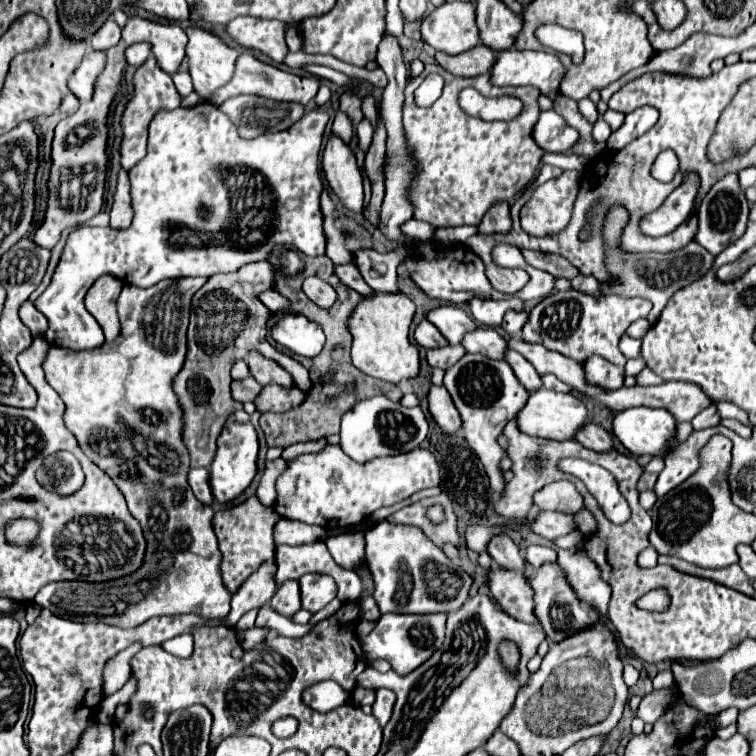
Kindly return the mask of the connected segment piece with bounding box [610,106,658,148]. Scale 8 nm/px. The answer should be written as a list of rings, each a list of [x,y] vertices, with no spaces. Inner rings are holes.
[[[642,106],[638,110],[626,114],[626,122],[622,124],[622,128],[612,132],[610,146],[624,148],[632,140],[636,140],[642,134],[646,134],[656,122],[658,122],[658,110],[652,108],[652,106]]]

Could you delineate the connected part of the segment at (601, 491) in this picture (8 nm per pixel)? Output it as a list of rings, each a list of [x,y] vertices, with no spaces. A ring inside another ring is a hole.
[[[562,458],[558,462],[558,468],[566,474],[578,476],[586,484],[586,488],[602,506],[602,511],[612,523],[620,525],[630,518],[629,505],[618,490],[612,474],[582,458]]]

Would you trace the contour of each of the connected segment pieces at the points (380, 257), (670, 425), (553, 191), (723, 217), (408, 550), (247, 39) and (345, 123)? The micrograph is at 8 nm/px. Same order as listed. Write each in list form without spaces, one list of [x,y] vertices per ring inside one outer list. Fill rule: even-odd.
[[[360,250],[356,252],[356,266],[364,276],[364,282],[380,292],[398,294],[398,276],[396,276],[396,260],[392,252],[378,250]]]
[[[648,406],[628,408],[620,414],[616,414],[612,426],[614,426],[614,436],[636,456],[640,456],[640,454],[666,456],[670,450],[668,444],[676,438],[676,420],[664,408],[648,408]]]
[[[562,172],[534,190],[530,202],[520,212],[522,228],[532,236],[562,232],[570,218],[580,188],[580,172]]]
[[[726,174],[722,180],[718,180],[712,186],[712,190],[704,196],[698,208],[698,234],[694,240],[716,256],[728,244],[736,242],[744,234],[746,222],[748,222],[748,202],[744,198],[744,192],[740,190],[736,174]]]
[[[382,520],[366,530],[366,540],[364,532],[348,532],[342,536],[331,536],[326,544],[333,559],[346,570],[356,572],[368,564],[374,578],[372,596],[382,614],[448,614],[458,610],[468,598],[472,578],[462,568],[454,566],[454,562],[416,526],[388,524]],[[398,572],[404,572],[404,576]]]
[[[240,16],[228,24],[228,32],[246,48],[258,48],[276,62],[282,62],[288,46],[284,42],[286,24],[280,20],[256,20],[252,16]]]
[[[336,112],[332,122],[332,134],[336,134],[344,144],[352,142],[352,124],[344,112]]]

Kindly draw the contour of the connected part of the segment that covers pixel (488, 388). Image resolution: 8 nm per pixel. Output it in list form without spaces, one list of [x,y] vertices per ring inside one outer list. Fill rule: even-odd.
[[[464,354],[462,360],[450,366],[444,376],[444,386],[462,416],[462,432],[466,436],[466,442],[484,464],[484,470],[490,478],[490,488],[496,494],[502,494],[506,482],[500,468],[500,460],[506,456],[506,452],[498,444],[498,436],[502,434],[504,426],[520,412],[520,408],[524,408],[530,392],[518,382],[508,362],[488,360],[480,354]]]

